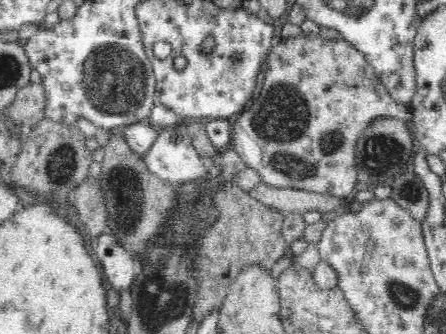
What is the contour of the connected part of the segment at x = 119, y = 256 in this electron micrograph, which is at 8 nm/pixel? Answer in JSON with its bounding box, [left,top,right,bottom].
[92,234,142,294]

